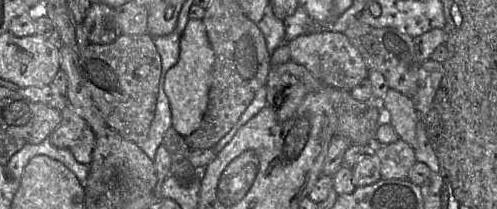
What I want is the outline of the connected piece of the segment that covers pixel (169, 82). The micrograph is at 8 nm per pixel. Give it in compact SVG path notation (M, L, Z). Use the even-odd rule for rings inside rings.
M189 19L180 37L178 62L167 71L164 79L164 92L171 110L171 127L184 138L199 128L206 112L214 61L214 51L203 21Z

